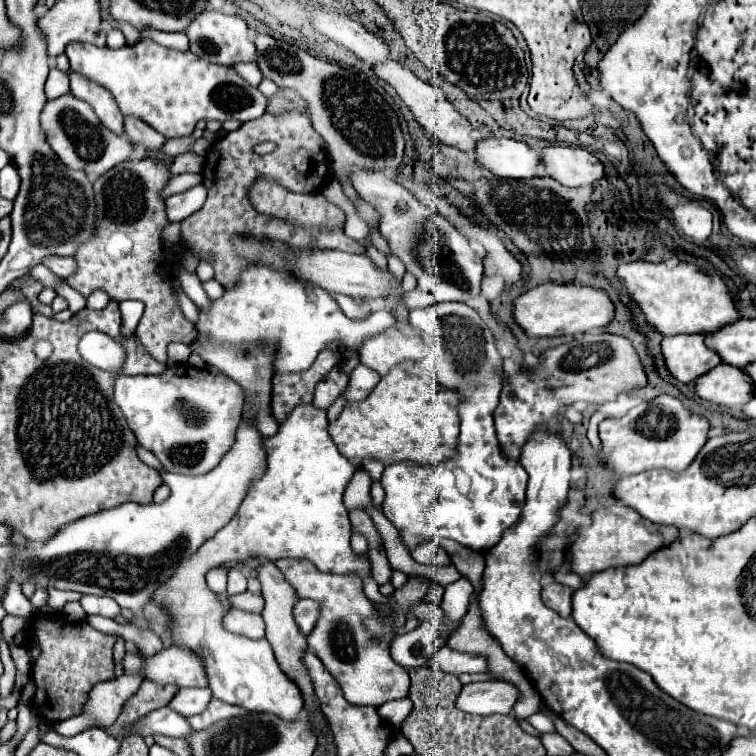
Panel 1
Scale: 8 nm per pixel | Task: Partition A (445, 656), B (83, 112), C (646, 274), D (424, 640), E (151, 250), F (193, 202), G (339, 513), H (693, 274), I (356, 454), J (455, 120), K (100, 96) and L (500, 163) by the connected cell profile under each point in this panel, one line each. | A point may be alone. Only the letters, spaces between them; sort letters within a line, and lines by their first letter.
A
B
C H
D
E
F
G
I
J
K
L

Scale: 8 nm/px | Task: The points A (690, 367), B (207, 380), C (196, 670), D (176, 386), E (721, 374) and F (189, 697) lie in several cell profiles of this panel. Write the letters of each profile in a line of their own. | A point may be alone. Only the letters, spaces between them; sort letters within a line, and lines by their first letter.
A
B D
C
E
F

